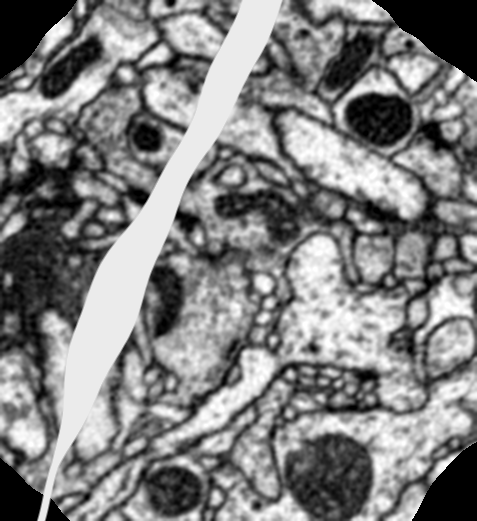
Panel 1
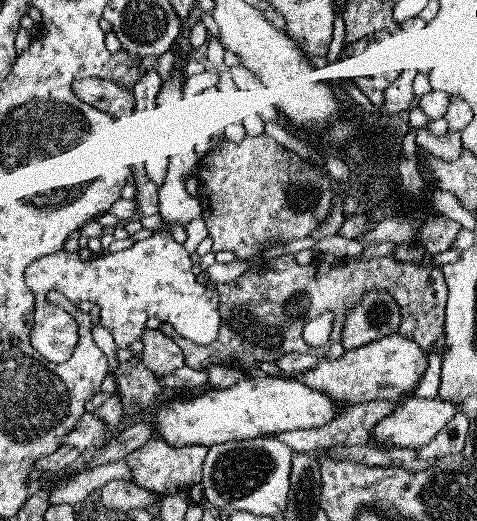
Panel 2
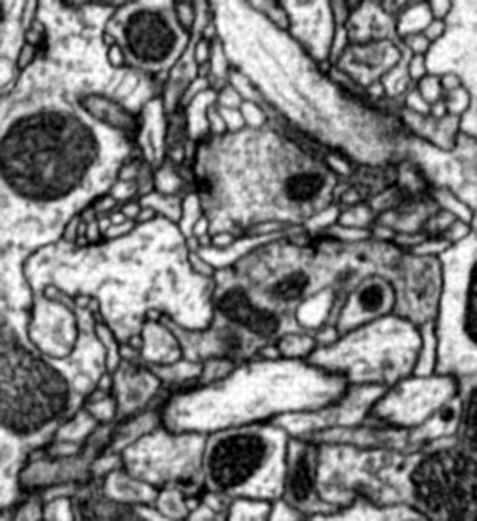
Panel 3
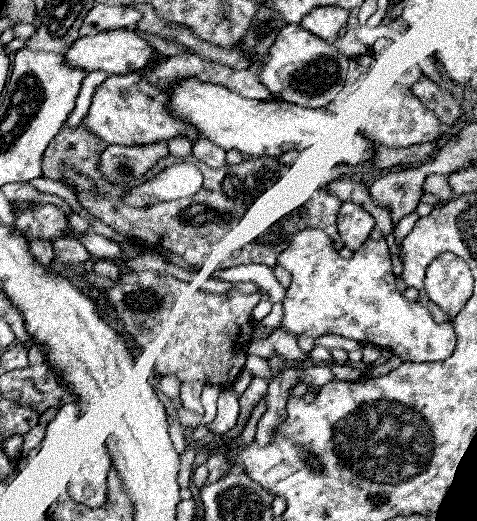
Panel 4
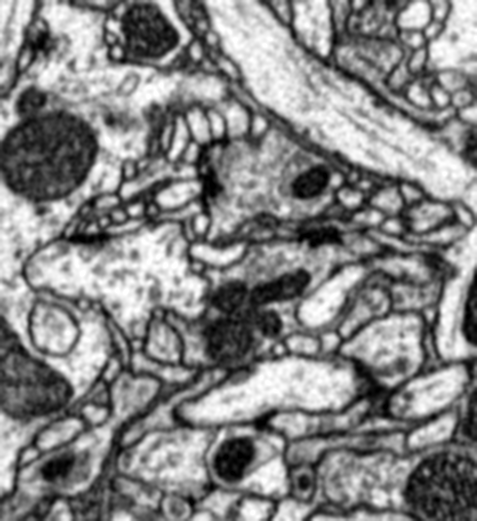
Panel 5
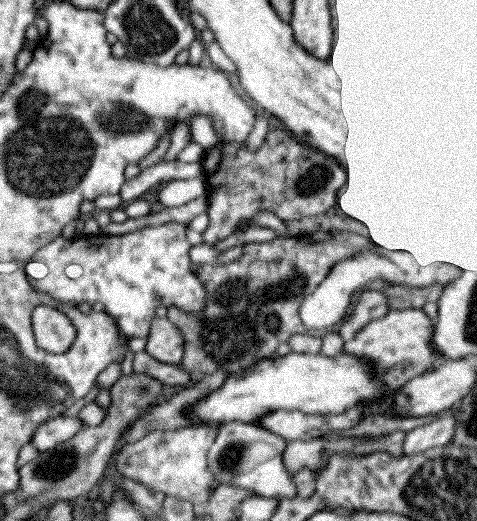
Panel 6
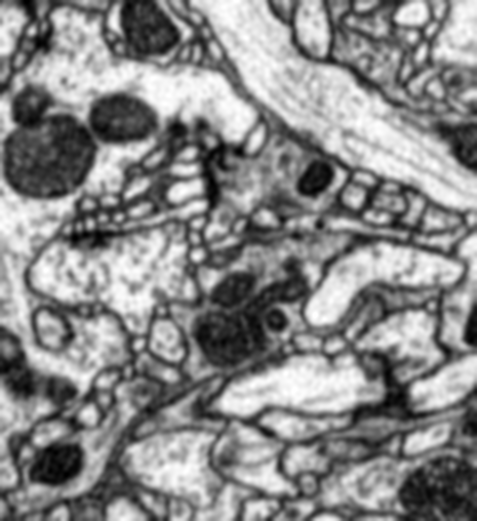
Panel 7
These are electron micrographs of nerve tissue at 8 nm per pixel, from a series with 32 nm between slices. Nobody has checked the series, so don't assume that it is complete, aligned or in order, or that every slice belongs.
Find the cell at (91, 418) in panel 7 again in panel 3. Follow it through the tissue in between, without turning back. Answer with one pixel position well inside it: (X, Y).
(103, 412)

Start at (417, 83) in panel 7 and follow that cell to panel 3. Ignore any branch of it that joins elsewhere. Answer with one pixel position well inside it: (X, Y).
(415, 100)

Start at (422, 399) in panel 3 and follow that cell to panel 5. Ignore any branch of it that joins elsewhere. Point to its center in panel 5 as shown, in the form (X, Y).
(428, 395)

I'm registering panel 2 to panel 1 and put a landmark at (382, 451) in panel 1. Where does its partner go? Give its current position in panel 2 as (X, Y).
(21, 218)

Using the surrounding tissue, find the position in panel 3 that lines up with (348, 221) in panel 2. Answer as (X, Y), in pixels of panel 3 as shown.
(345, 211)

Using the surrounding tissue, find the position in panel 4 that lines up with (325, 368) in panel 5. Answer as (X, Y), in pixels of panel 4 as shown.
(193, 120)

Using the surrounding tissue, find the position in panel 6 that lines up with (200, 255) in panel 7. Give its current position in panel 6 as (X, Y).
(200, 255)

